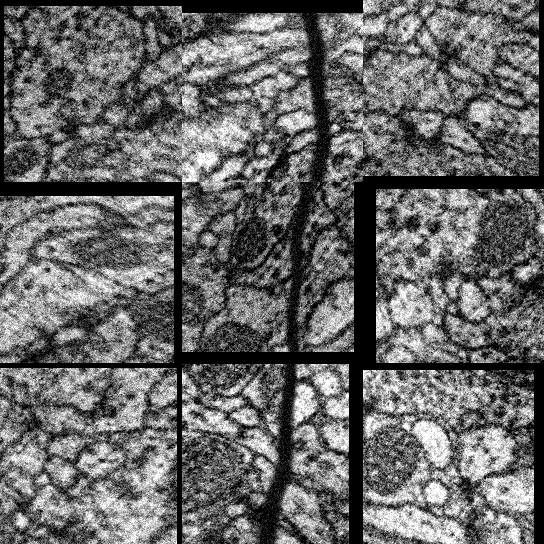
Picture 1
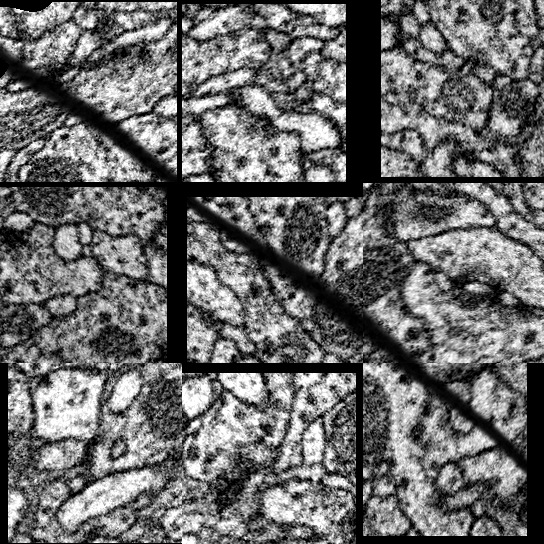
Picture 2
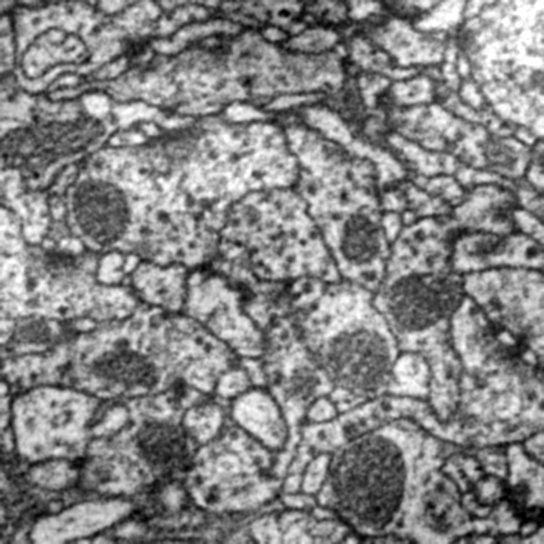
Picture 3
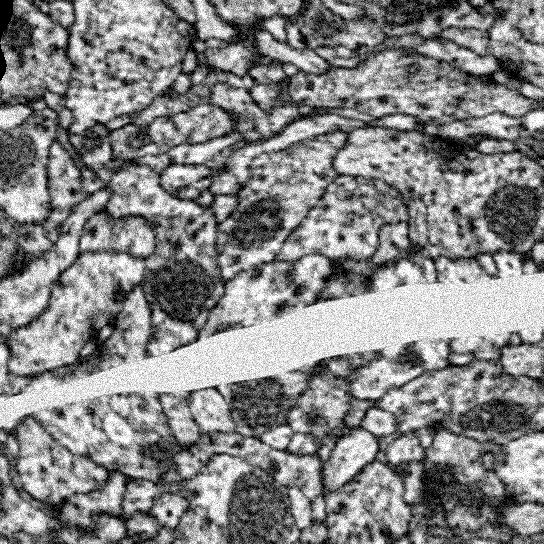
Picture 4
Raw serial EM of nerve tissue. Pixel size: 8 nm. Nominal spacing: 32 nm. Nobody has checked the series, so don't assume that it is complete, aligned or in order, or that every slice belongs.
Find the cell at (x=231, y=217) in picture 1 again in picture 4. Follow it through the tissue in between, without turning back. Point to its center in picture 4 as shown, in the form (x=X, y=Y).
(x=224, y=182)

